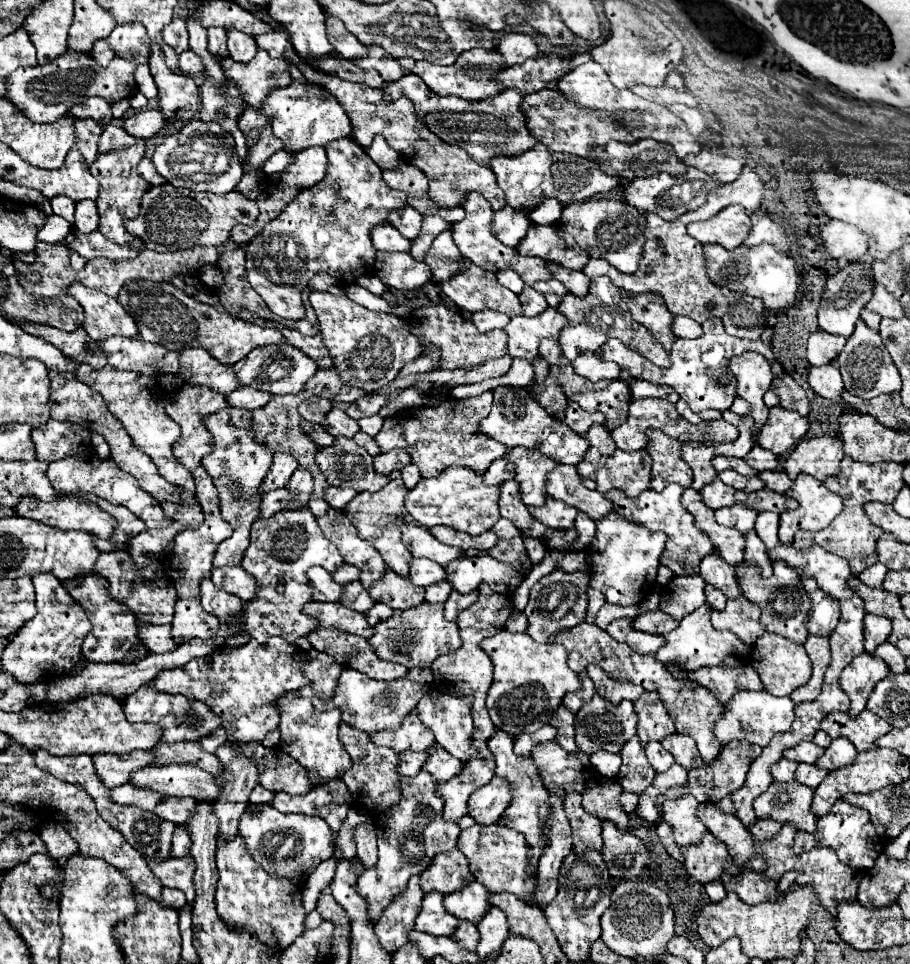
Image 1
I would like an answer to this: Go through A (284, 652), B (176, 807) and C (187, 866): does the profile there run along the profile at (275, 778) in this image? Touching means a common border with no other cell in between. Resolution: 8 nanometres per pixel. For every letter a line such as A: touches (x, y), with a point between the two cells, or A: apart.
A: touches (250, 742)
B: apart
C: apart

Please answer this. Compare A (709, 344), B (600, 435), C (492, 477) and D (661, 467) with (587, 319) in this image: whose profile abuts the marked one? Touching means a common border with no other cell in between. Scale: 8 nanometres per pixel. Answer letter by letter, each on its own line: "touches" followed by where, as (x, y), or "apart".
A: touches (637, 352)
B: apart
C: apart
D: apart

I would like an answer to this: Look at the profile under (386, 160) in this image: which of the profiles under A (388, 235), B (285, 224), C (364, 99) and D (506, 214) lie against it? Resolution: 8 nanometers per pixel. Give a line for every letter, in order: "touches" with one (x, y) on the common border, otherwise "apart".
A: apart
B: touches (373, 160)
C: touches (387, 145)
D: apart

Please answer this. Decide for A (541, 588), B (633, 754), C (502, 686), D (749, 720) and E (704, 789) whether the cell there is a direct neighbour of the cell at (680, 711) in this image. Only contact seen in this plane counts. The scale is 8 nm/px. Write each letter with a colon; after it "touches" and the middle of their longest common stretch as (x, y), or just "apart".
A: touches (564, 628)
B: apart
C: touches (566, 654)
D: touches (712, 727)
E: touches (717, 756)

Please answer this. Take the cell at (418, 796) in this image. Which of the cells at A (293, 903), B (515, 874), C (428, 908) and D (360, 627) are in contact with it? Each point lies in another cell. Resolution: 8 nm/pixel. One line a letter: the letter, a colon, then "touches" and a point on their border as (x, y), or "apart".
A: apart
B: touches (457, 838)
C: apart
D: apart

